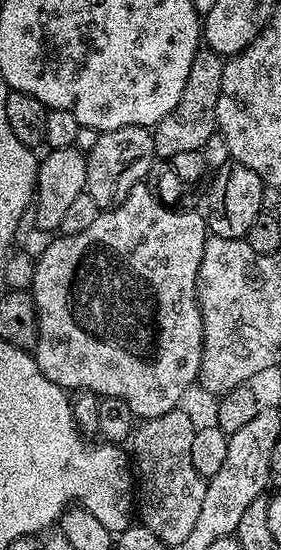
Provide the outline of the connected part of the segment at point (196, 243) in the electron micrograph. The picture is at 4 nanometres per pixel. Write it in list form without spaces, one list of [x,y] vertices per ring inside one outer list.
[[[142,182],[134,186],[123,198],[121,204],[114,208],[106,208],[98,211],[95,222],[87,226],[85,230],[79,230],[70,236],[58,235],[58,240],[53,240],[41,252],[41,257],[36,257],[33,266],[33,283],[31,295],[33,305],[37,307],[37,346],[35,359],[39,370],[51,382],[66,390],[80,390],[82,392],[94,392],[100,398],[102,396],[114,396],[123,398],[127,406],[131,406],[134,417],[141,420],[150,420],[159,414],[167,414],[178,407],[181,395],[188,390],[192,384],[198,383],[201,374],[201,342],[203,328],[201,326],[201,311],[197,306],[197,270],[199,262],[203,258],[207,229],[200,211],[176,212],[168,208],[168,203],[162,202],[155,195],[148,183]]]

